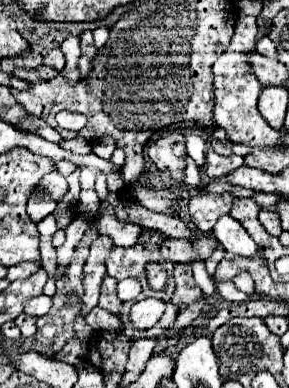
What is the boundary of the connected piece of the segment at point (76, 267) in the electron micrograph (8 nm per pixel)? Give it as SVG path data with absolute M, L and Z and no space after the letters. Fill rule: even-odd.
M89 228L83 236L83 240L79 242L79 246L75 248L75 256L73 256L73 262L71 266L67 268L65 276L61 280L57 280L57 294L53 296L53 306L51 310L37 318L37 334L35 334L35 346L33 350L47 356L47 358L53 358L53 354L61 352L63 346L71 340L71 338L89 338L93 334L93 330L89 328L89 324L85 322L85 318L79 314L79 308L81 308L81 296L83 296L83 284L81 284L81 278L83 278L83 264L87 260L87 254L89 254L89 246L91 242L99 236L99 232L95 228Z

